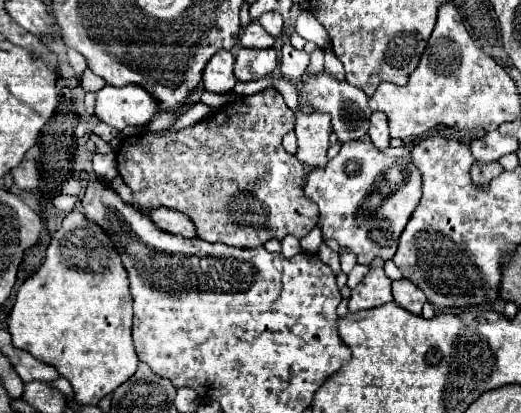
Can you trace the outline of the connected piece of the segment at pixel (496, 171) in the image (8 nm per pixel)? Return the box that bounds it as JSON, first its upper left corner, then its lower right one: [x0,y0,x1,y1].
[472,163,504,189]

